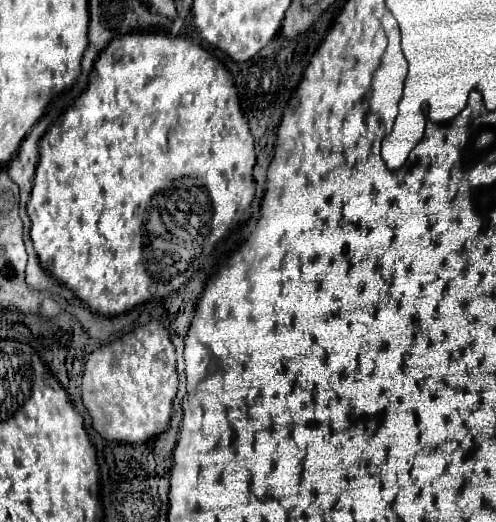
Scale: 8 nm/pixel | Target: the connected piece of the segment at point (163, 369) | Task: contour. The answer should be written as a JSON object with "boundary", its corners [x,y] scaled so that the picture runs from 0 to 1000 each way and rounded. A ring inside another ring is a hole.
{"boundary":[[[304,615],[194,669],[165,718],[165,764],[185,795],[190,822],[218,845],[294,849],[339,822],[347,764],[359,753],[355,680],[339,634]]]}

